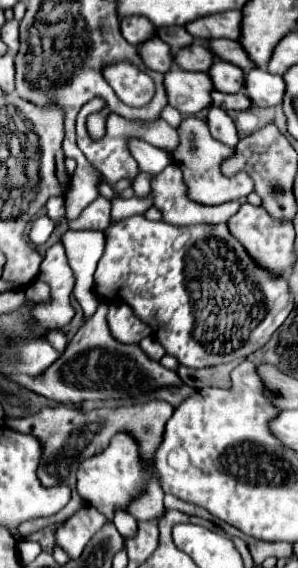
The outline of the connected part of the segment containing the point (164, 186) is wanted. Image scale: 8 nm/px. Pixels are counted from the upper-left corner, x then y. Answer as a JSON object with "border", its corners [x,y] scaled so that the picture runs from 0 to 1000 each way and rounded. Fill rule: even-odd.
{"border":[[[554,294],[540,305],[507,312],[507,350],[513,361],[540,371],[547,389],[587,400],[634,400],[634,396],[728,396],[762,393],[782,375],[802,368],[802,354],[748,357],[735,364],[681,364],[628,354],[621,326],[607,315],[607,298]]]}

